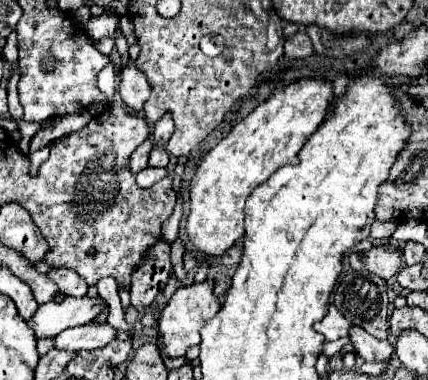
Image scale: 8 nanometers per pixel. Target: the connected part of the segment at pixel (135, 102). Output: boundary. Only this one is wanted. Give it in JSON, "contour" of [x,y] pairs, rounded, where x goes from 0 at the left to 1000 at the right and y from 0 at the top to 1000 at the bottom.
{"contour":[[[304,161],[294,182],[285,182],[276,239],[294,282],[304,282],[313,297],[332,297],[332,282],[350,255],[350,224],[341,203],[313,176],[313,161]]]}

